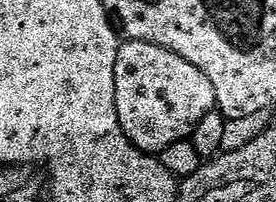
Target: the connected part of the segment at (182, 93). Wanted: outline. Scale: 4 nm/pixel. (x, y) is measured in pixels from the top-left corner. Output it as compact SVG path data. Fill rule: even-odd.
M129 39L118 44L115 107L127 139L141 152L160 155L171 143L192 138L196 126L208 113L214 112L216 104L211 79L195 63L187 63L175 51L147 41Z

